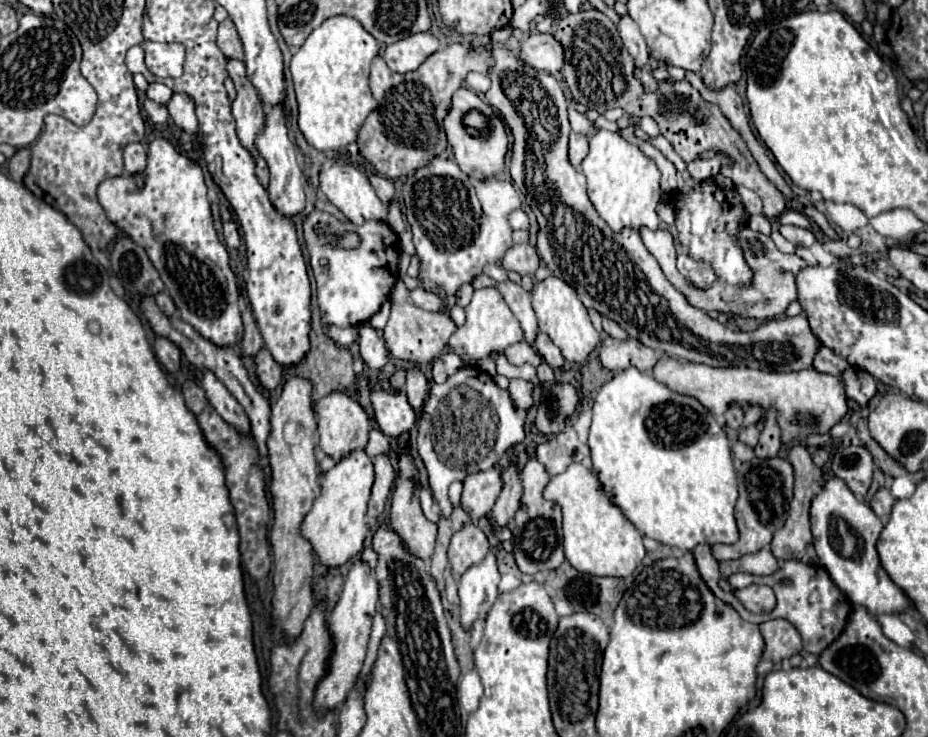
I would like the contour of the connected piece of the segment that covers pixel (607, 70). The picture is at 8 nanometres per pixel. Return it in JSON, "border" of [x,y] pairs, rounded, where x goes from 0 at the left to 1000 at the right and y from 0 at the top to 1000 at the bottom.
{"border":[[[640,11],[610,19],[599,33],[599,52],[608,62],[606,100],[621,138],[640,147],[644,155],[651,155],[653,149],[666,144],[677,155],[683,155],[685,160],[705,160],[705,166],[711,171],[711,182],[724,195],[726,206],[737,220],[746,220],[756,206],[769,204],[772,209],[778,209],[789,220],[787,225],[778,225],[780,239],[784,239],[793,252],[804,252],[819,266],[819,271],[823,274],[823,293],[832,296],[847,285],[847,269],[815,225],[815,217],[810,214],[806,198],[802,198],[802,190],[797,187],[797,182],[793,182],[793,176],[787,171],[784,160],[780,160],[772,141],[767,147],[767,141],[761,138],[741,109],[709,109],[709,119],[705,125],[692,117],[690,106],[685,106],[683,100],[683,79],[675,71],[672,62],[668,62],[666,41],[655,22]]]}

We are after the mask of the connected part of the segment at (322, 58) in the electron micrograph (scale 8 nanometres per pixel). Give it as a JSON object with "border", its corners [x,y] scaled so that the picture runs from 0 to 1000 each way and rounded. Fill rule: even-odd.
{"border":[[[377,22],[353,24],[341,38],[313,81],[321,136],[321,171],[341,204],[366,204],[384,190],[394,157],[407,144],[397,117],[399,87],[407,76],[407,57]]]}

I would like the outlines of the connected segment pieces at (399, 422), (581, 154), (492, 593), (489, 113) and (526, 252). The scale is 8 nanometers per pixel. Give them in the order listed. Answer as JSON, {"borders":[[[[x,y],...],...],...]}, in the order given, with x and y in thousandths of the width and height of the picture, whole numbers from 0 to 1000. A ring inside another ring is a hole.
{"borders":[[[[414,529],[401,532],[401,551],[407,581],[416,592],[431,592],[448,575],[448,559],[444,556],[438,535],[422,535]]],[[[614,179],[614,220],[625,228],[625,220],[634,212],[634,193],[636,187],[631,182]]],[[[526,749],[526,754],[504,771],[498,779],[496,787],[496,836],[498,836],[498,849],[500,852],[509,852],[511,841],[526,830],[537,809],[534,792],[539,787],[539,776],[534,771],[534,754],[530,749]]],[[[504,119],[491,122],[491,128],[487,130],[487,144],[485,144],[485,149],[478,160],[478,176],[481,176],[481,185],[483,185],[483,195],[489,204],[491,220],[494,220],[496,231],[500,231],[500,236],[504,236],[506,242],[526,242],[526,239],[534,239],[537,233],[543,231],[543,212],[545,212],[545,204],[547,204],[545,171],[532,155],[532,149],[524,138],[519,138],[509,122],[504,122]],[[506,149],[522,152],[522,157],[526,160],[526,179],[524,182],[515,182],[515,185],[504,182],[498,163],[502,157],[502,152],[506,152]]],[[[554,331],[552,336],[545,339],[543,350],[541,350],[541,361],[545,366],[556,366],[560,374],[569,372],[575,374],[575,369],[580,366],[580,345],[578,336],[571,331]]]]}

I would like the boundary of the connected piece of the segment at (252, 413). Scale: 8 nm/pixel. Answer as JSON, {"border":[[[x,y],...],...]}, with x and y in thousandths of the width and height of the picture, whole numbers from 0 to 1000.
{"border":[[[153,404],[153,418],[155,418],[155,426],[164,442],[164,448],[170,453],[170,456],[177,456],[181,461],[185,461],[196,478],[198,483],[203,486],[205,494],[209,494],[211,499],[216,502],[226,502],[228,507],[233,507],[233,513],[250,532],[250,537],[263,551],[267,567],[269,567],[269,575],[272,575],[272,592],[274,592],[274,600],[278,602],[278,613],[280,619],[287,619],[287,594],[291,589],[291,548],[289,543],[276,529],[276,524],[269,518],[267,507],[265,507],[265,499],[261,494],[261,486],[256,483],[256,478],[252,472],[237,472],[237,469],[231,469],[228,464],[220,461],[203,437],[198,437],[194,429],[185,429],[185,431],[179,431],[166,404]]]}

